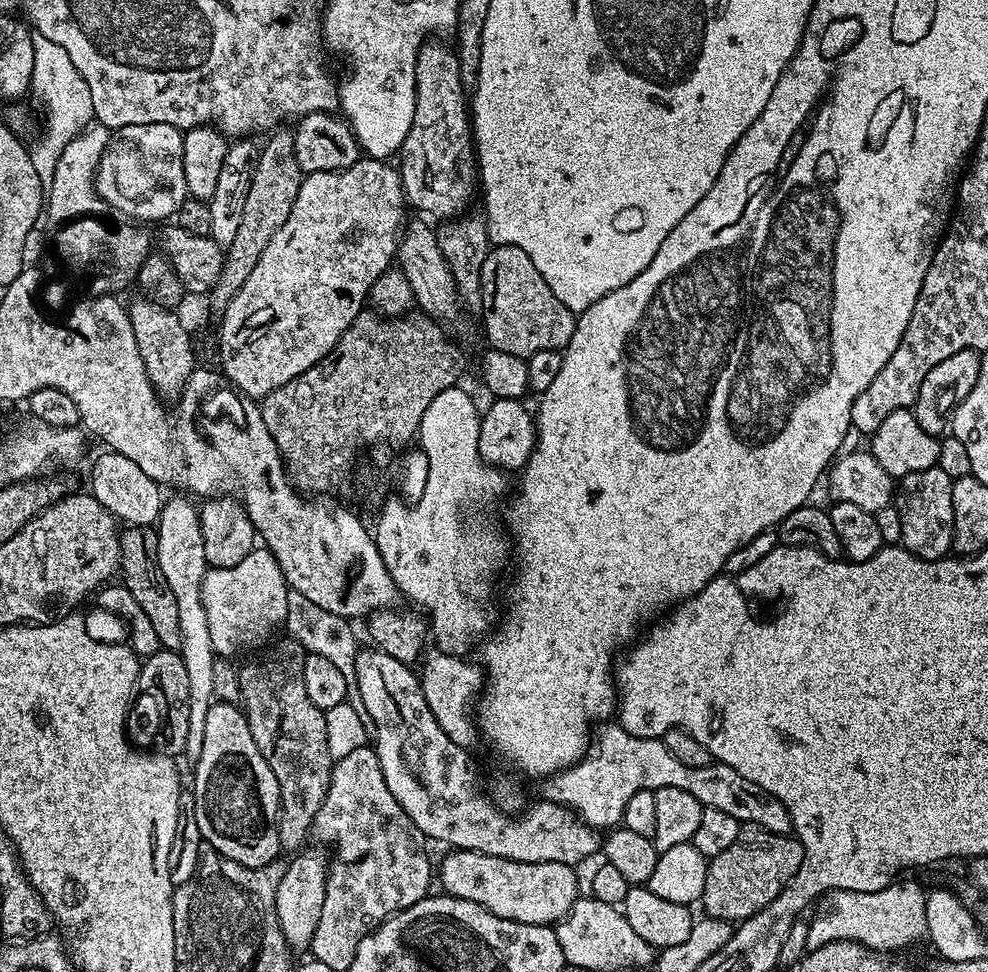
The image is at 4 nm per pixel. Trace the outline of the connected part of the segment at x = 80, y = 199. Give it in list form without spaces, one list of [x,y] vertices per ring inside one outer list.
[[[92,122],[62,148],[60,156],[54,161],[53,182],[46,190],[46,216],[60,220],[56,222],[67,222],[79,220],[81,216],[96,216],[100,211],[105,211],[105,202],[96,193],[96,171],[109,139],[110,130],[107,126]]]

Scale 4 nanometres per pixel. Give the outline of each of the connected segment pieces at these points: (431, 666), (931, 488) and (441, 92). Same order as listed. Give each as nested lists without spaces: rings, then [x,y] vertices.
[[[437,650],[429,651],[423,657],[424,669],[419,669],[418,675],[422,694],[426,698],[426,706],[430,706],[430,714],[434,714],[438,726],[442,726],[442,730],[446,730],[448,737],[458,747],[468,750],[471,749],[471,744],[478,740],[478,729],[470,709],[477,703],[486,677],[479,663],[467,664],[462,659],[464,658],[459,655],[452,656]]]
[[[939,466],[899,477],[894,505],[901,516],[903,547],[923,560],[943,560],[953,551],[954,502],[952,482]]]
[[[425,42],[420,47],[416,59],[416,101],[414,102],[414,122],[410,122],[410,134],[398,153],[398,171],[404,187],[404,198],[409,205],[417,208],[417,213],[425,217],[456,218],[465,211],[472,200],[472,183],[478,180],[478,165],[474,151],[470,104],[466,99],[466,89],[460,77],[460,67],[455,51],[440,42]]]

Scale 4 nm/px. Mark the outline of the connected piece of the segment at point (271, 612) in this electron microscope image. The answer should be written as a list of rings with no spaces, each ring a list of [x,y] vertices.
[[[256,546],[253,547],[252,552],[250,554],[246,554],[246,558],[242,558],[242,562],[238,562],[238,566],[226,566],[225,568],[213,568],[209,567],[208,572],[205,574],[205,577],[202,578],[202,592],[201,592],[201,602],[202,606],[205,607],[206,610],[206,619],[207,625],[210,630],[210,642],[213,643],[213,650],[215,655],[220,658],[236,658],[232,656],[236,656],[239,652],[244,652],[247,648],[252,648],[255,644],[263,645],[268,635],[271,634],[272,631],[275,630],[276,627],[280,628],[281,625],[285,623],[287,618],[287,594],[289,591],[288,583],[286,582],[286,578],[282,574],[282,570],[278,566],[278,562],[274,558],[274,554],[268,551],[267,547],[264,546]]]

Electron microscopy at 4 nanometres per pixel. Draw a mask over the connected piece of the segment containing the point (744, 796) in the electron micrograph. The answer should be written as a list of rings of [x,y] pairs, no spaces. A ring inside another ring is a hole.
[[[616,722],[601,723],[595,729],[588,752],[579,764],[547,777],[543,784],[543,799],[547,803],[569,808],[584,823],[597,830],[617,827],[624,819],[626,802],[630,802],[631,796],[638,794],[638,790],[655,792],[662,786],[675,786],[678,790],[694,794],[694,798],[698,798],[705,808],[730,814],[730,818],[739,820],[741,825],[758,824],[779,836],[792,832],[792,819],[786,806],[762,790],[762,786],[750,782],[750,778],[742,778],[738,770],[719,762],[701,768],[686,766],[686,762],[678,762],[678,758],[666,750],[663,739],[638,738]]]

